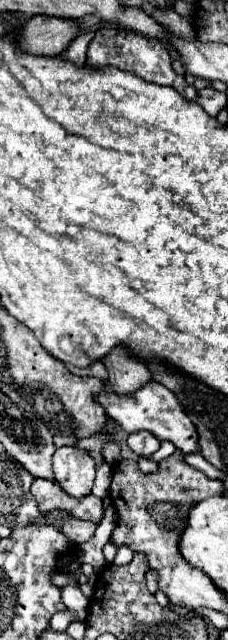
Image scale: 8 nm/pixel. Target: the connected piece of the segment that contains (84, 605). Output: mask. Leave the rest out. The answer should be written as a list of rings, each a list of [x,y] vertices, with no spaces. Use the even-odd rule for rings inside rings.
[[[69,582],[61,588],[61,600],[63,604],[73,610],[77,614],[77,620],[83,622],[87,618],[87,610],[89,610],[89,600],[83,596],[83,592],[79,590],[79,586],[75,582]]]

